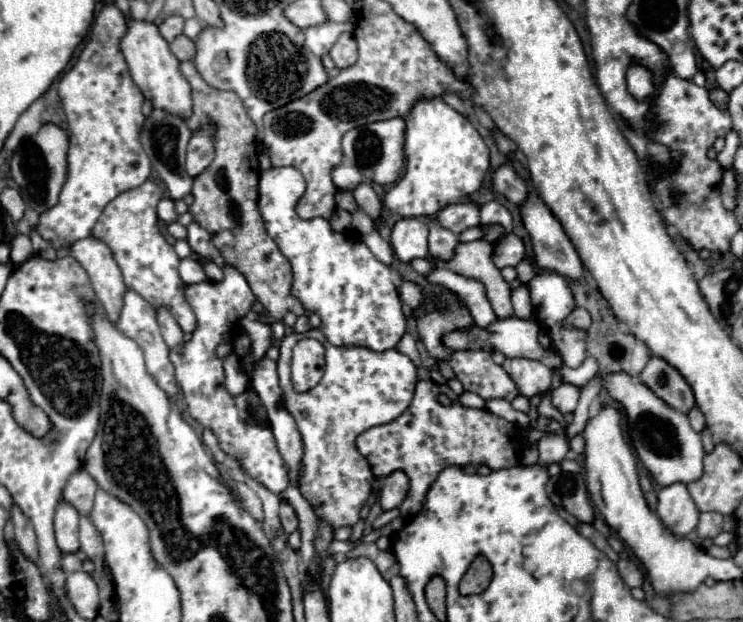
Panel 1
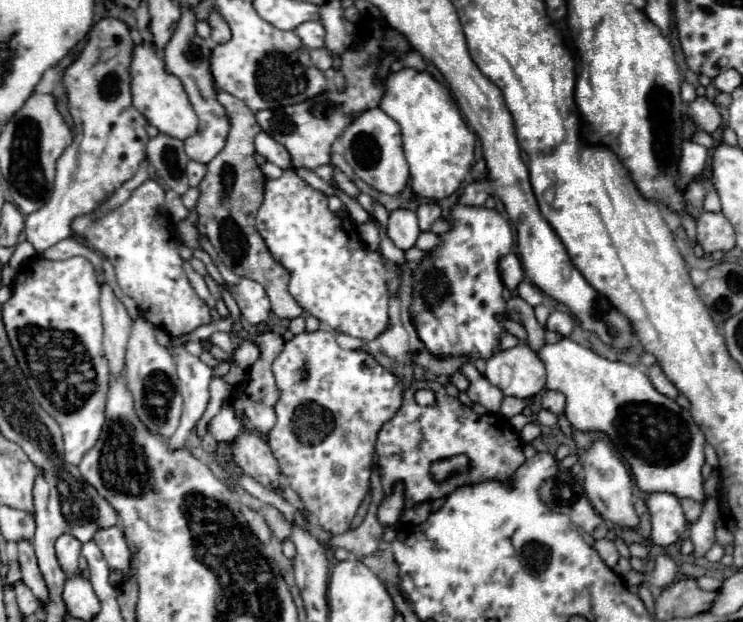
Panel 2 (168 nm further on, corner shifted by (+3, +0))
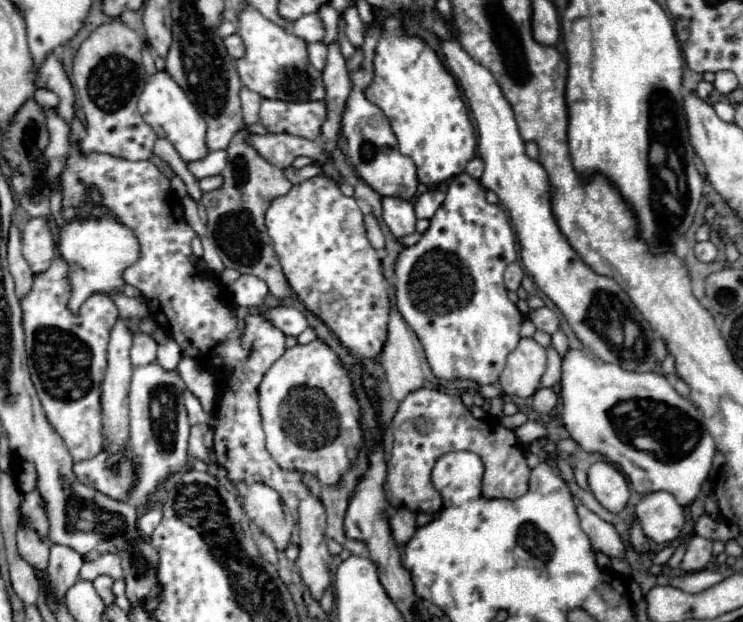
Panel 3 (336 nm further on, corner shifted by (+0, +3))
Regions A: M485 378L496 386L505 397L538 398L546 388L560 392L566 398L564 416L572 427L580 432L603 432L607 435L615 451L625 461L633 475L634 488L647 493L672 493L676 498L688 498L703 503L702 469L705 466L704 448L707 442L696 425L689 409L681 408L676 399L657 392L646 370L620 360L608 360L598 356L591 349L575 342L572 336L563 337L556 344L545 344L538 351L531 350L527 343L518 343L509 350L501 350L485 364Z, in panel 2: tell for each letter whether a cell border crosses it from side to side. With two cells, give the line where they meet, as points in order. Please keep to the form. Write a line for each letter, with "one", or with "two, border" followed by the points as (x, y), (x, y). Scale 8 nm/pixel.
A: two, border (538, 351), (537, 354), (544, 364), (548, 387)

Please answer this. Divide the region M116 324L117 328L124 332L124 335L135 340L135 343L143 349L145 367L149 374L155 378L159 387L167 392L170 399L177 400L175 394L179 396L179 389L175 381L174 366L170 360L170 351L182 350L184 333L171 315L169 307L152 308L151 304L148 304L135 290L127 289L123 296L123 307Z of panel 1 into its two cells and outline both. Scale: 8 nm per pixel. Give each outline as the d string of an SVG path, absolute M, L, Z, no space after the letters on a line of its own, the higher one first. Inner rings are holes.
M126 290L123 296L123 307L119 318L116 321L117 328L124 332L124 335L135 340L136 344L143 349L145 367L149 374L155 378L159 387L163 388L172 400L177 400L175 394L179 396L179 389L175 381L174 366L170 360L170 349L163 339L159 324L156 320L156 309L143 299L135 290Z
M159 306L159 308L156 308L156 320L170 351L181 351L184 344L184 333L175 321L175 318L173 318L173 315L171 315L168 306Z

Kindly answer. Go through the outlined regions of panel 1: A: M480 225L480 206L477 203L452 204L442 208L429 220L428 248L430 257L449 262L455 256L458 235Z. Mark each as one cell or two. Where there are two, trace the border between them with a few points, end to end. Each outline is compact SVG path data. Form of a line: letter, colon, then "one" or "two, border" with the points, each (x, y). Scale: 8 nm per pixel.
A: two, border (435, 218), (441, 225), (457, 235)

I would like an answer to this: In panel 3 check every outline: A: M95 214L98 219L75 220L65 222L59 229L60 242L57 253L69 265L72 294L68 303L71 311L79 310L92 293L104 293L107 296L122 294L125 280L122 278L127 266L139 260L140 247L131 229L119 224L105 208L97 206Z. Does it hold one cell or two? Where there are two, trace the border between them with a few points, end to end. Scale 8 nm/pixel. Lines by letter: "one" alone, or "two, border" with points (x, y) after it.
A: one

